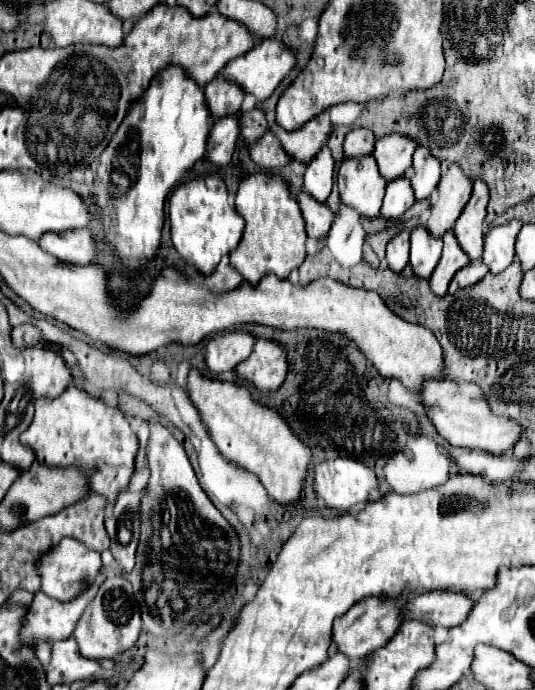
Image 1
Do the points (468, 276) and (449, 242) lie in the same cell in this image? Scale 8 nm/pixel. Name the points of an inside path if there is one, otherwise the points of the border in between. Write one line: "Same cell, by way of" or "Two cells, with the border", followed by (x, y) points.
Two cells, with the border (448, 293), (450, 283), (454, 279), (455, 274), (471, 262)

